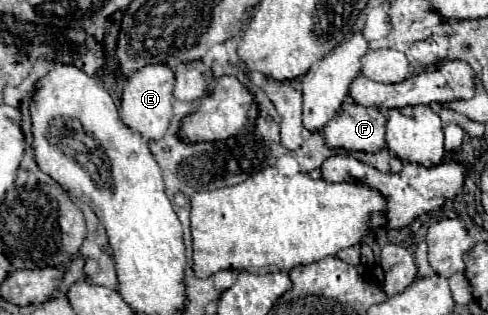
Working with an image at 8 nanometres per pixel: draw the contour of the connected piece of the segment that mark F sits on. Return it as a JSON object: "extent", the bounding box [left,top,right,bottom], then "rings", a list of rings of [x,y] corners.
{"extent":[322,103,386,153],"rings":[[[346,103],[322,129],[328,147],[376,153],[386,147],[386,115],[376,107]]]}

